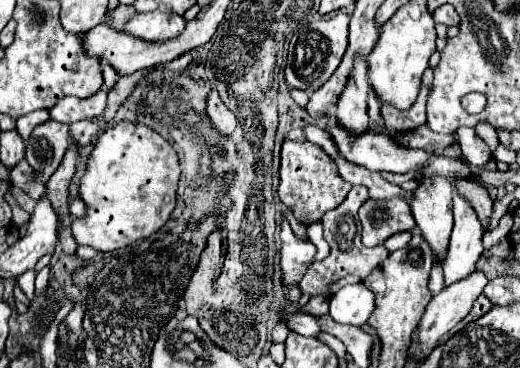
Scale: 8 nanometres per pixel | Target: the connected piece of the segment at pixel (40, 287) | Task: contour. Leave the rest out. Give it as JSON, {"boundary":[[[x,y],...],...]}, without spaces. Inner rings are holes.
{"boundary":[[[48,265],[44,267],[35,278],[35,292],[36,293],[44,293],[48,287],[49,278],[50,278],[50,267]]]}

